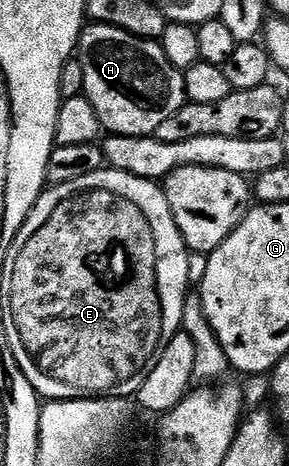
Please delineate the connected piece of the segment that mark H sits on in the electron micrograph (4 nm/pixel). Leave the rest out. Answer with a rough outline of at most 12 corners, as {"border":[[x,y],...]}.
{"border":[[80,35],[101,130],[150,137],[188,101],[159,40]]}

